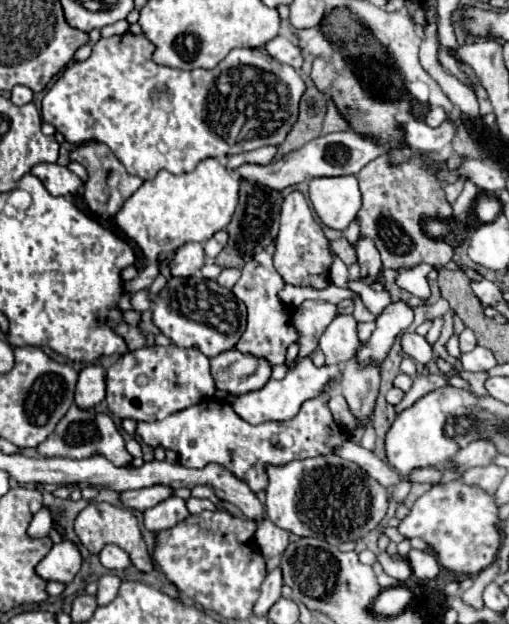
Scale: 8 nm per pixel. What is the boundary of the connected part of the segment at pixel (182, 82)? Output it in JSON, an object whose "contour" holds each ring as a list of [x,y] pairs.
{"contour":[[[125,32],[121,36],[101,38],[93,46],[91,56],[85,62],[73,62],[73,64],[69,64],[63,70],[61,78],[45,94],[45,98],[43,98],[43,110],[41,110],[43,120],[49,122],[49,124],[53,124],[65,136],[65,140],[69,140],[73,146],[79,146],[83,140],[105,142],[111,148],[111,152],[121,160],[121,164],[127,168],[127,172],[133,174],[133,176],[139,176],[143,180],[153,180],[159,170],[169,170],[173,174],[191,172],[205,158],[225,158],[225,156],[239,154],[239,152],[249,152],[249,150],[255,150],[255,148],[261,148],[261,146],[267,146],[267,144],[277,146],[277,144],[281,144],[287,138],[287,134],[291,132],[293,124],[297,122],[299,100],[305,94],[305,82],[301,80],[301,76],[299,76],[297,70],[287,68],[287,64],[279,64],[277,60],[273,60],[273,56],[265,48],[235,48],[215,68],[211,68],[211,70],[197,68],[197,70],[189,70],[189,72],[187,70],[177,70],[177,68],[167,68],[167,66],[155,64],[153,62],[153,52],[155,52],[155,46],[153,46],[153,42],[147,40],[147,36],[143,32],[139,36],[135,36],[131,32]]]}

